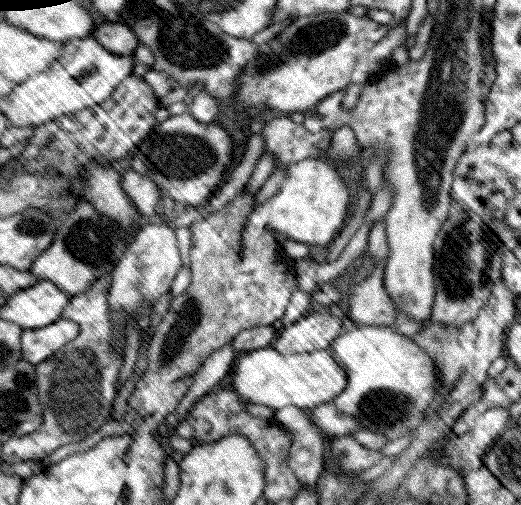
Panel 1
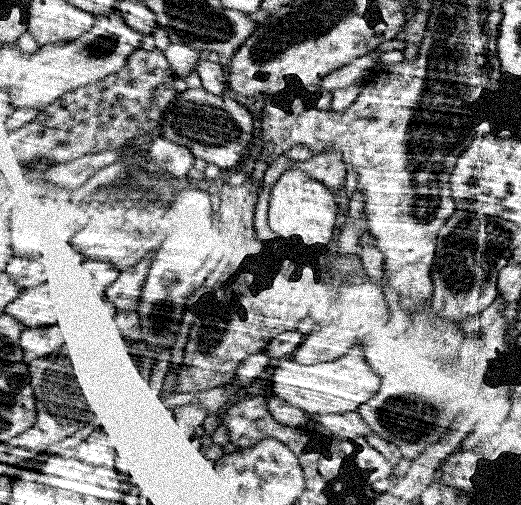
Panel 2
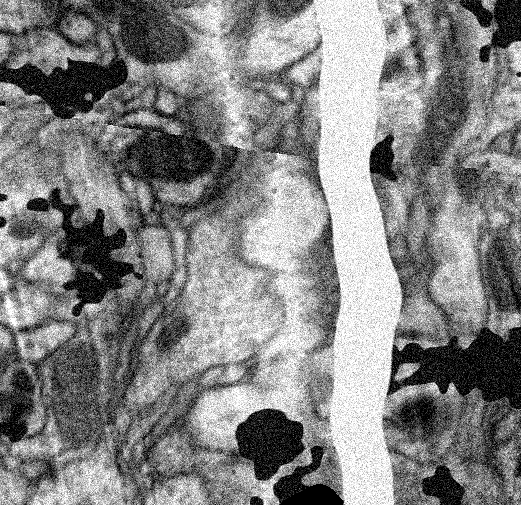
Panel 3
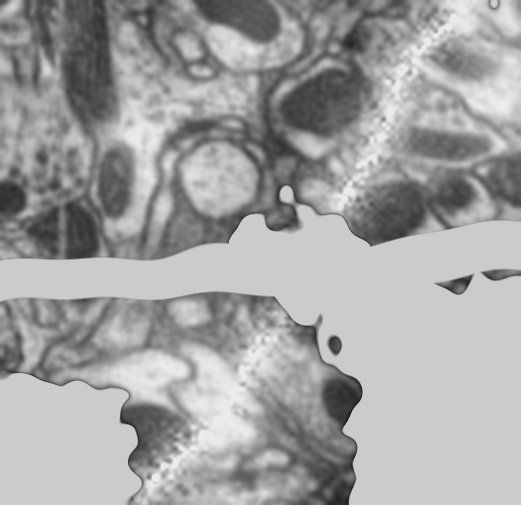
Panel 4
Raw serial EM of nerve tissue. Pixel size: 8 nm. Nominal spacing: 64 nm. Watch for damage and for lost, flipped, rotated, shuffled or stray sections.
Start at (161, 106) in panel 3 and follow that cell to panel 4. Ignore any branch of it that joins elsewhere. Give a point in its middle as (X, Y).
(320, 24)

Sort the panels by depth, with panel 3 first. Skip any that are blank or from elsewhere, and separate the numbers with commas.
3, 1, 2, 4

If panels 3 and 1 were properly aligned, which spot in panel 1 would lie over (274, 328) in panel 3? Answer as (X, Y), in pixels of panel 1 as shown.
(289, 292)

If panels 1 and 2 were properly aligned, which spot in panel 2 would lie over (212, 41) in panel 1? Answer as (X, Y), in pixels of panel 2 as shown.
(217, 18)

